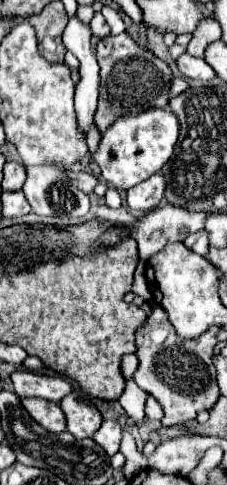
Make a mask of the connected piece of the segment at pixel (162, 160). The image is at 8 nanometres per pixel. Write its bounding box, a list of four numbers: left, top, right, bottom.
[92,109,178,191]

